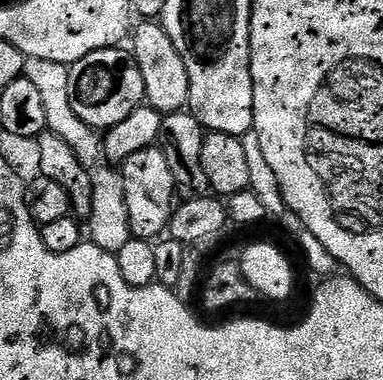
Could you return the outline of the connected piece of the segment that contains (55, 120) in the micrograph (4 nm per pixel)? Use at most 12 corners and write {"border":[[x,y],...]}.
{"border":[[26,58],[48,129],[73,149],[93,196],[88,241],[127,240],[121,171],[71,108],[69,66]]}

